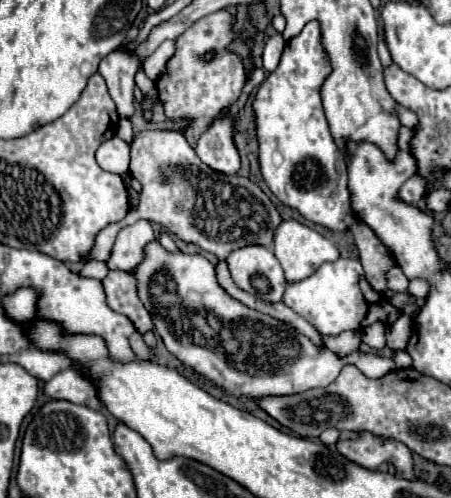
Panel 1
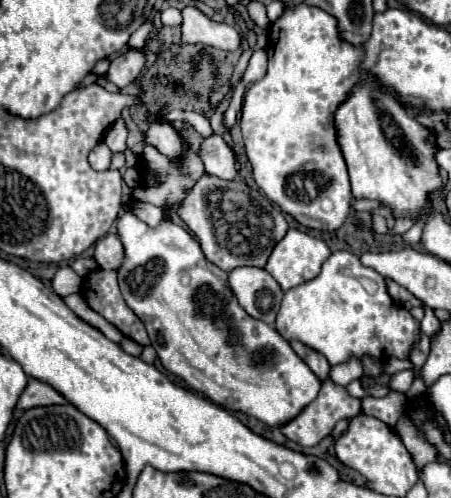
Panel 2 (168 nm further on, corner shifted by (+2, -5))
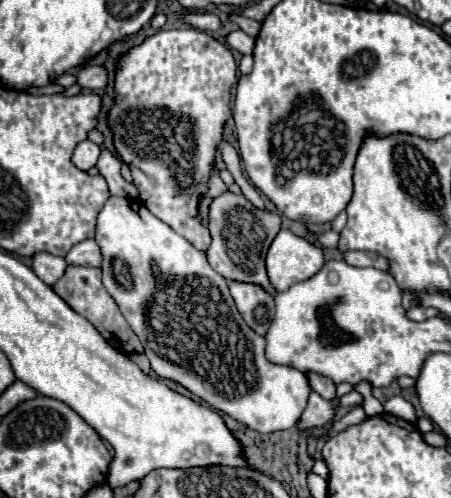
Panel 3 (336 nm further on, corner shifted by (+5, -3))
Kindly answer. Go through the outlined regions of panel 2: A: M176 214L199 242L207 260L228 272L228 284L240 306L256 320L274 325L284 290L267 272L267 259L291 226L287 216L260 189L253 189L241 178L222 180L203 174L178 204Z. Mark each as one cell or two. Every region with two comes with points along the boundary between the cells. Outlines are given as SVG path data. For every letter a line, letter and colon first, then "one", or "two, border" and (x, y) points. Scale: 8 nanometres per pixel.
A: two, border (263, 267), (242, 265), (228, 272)

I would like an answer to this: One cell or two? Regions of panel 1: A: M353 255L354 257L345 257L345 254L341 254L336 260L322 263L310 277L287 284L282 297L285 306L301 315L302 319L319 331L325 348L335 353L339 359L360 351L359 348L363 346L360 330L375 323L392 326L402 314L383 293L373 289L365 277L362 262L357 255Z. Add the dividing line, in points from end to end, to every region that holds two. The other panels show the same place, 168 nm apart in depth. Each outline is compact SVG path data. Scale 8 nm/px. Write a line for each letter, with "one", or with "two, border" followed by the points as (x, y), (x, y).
A: two, border (359, 330), (344, 330), (334, 337), (322, 336)

